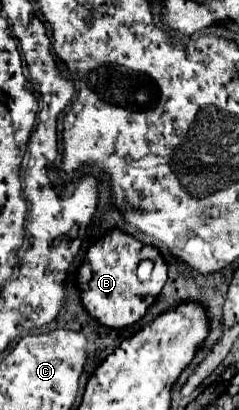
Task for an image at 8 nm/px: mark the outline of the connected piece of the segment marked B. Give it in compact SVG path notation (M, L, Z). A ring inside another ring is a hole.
M113 229L107 235L103 235L89 251L85 261L79 267L77 283L81 287L81 301L85 309L91 313L95 321L101 325L119 329L129 327L137 323L147 307L155 301L155 297L161 293L165 281L167 281L167 261L165 257L151 245L143 245L135 237ZM143 259L153 261L153 277L147 283L141 283L137 279L137 267Z

